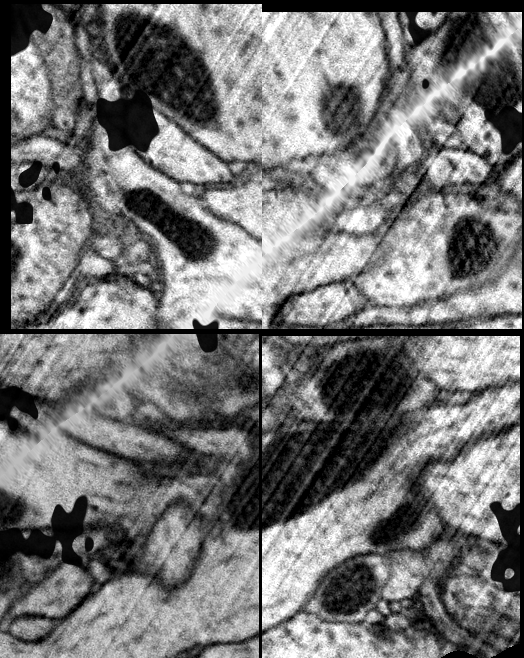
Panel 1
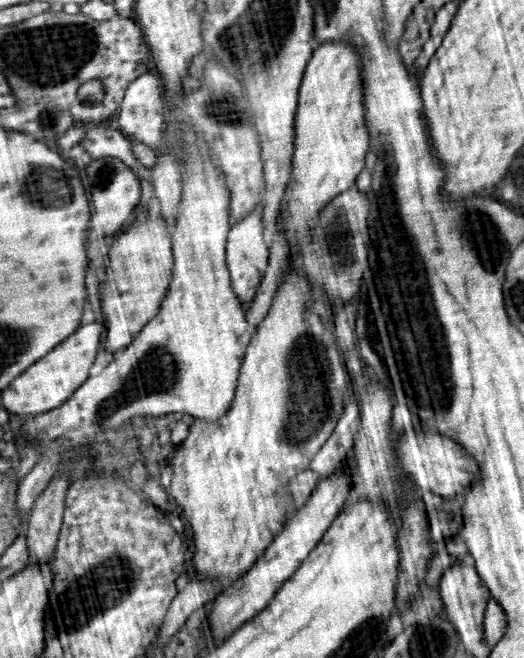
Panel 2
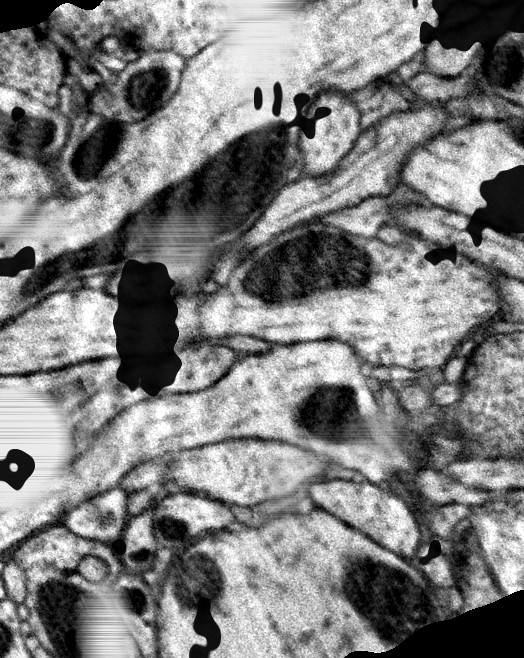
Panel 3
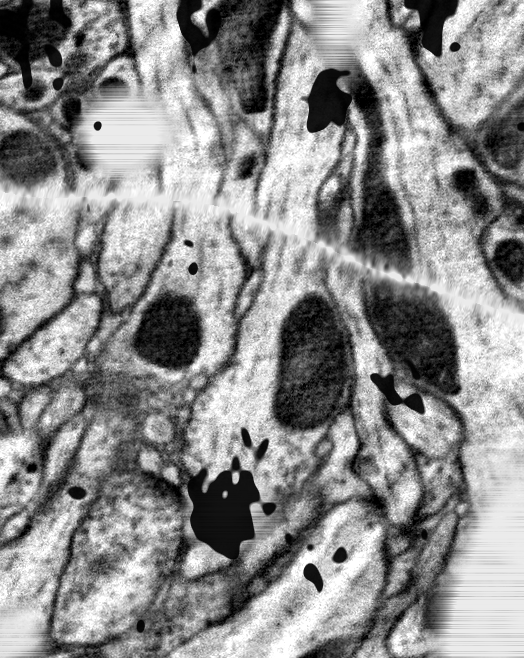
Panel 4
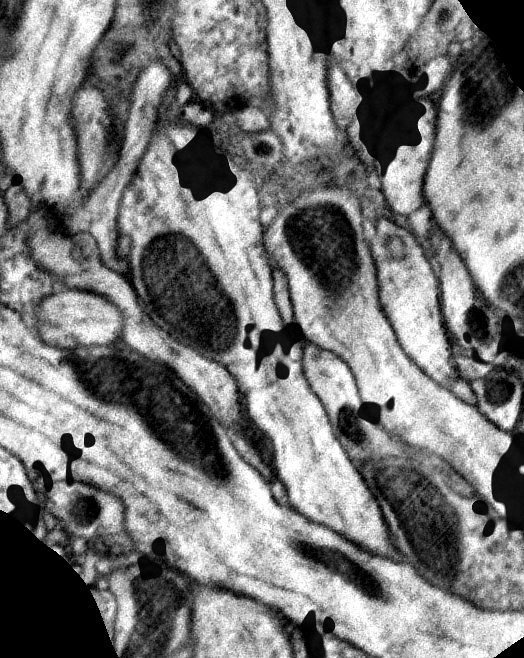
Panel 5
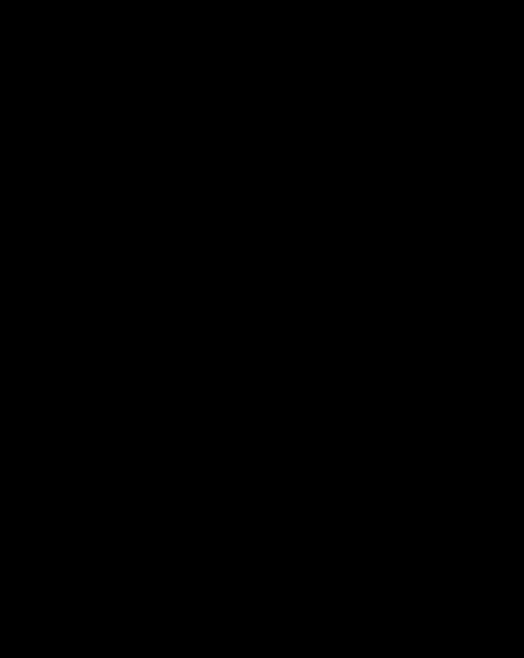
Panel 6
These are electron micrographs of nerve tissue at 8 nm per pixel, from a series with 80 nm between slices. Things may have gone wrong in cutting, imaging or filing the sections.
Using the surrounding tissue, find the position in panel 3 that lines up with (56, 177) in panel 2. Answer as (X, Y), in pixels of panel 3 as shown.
(185, 573)

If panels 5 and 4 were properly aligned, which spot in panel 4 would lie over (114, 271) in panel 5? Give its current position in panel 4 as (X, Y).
(355, 427)

